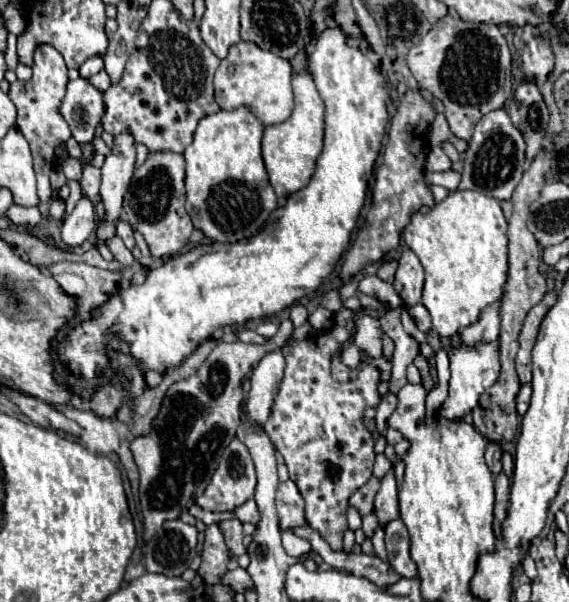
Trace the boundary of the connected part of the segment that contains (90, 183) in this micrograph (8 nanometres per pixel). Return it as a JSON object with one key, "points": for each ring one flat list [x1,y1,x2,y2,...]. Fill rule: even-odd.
{"points":[[92,163,84,165,84,175,82,175,82,195,88,199,98,199,98,187,100,187,100,169,94,167]]}

